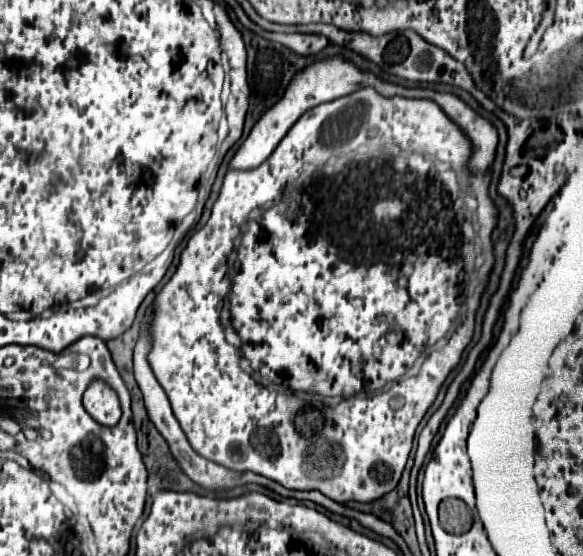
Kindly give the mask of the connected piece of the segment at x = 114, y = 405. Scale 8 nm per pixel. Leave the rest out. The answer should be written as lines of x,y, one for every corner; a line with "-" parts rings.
93,380
83,394
85,410
103,426
115,426
121,418
121,406
115,390
103,380

